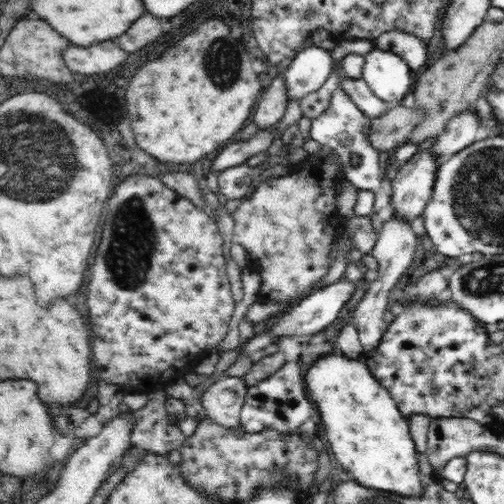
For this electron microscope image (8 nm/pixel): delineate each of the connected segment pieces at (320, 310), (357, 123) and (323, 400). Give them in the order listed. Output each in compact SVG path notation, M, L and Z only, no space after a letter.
M344 275L333 282L328 284L306 298L302 299L291 311L288 311L273 327L270 332L264 332L264 334L258 334L255 338L252 338L246 348L244 348L244 355L257 355L258 351L262 348L273 345L273 341L277 337L300 337L306 339L317 333L323 331L327 326L332 324L340 310L346 302L352 298L355 291L356 282L353 282Z
M338 90L337 94L330 98L328 108L320 116L312 119L310 137L318 142L322 148L328 148L339 156L347 180L358 190L372 190L375 192L374 214L383 216L386 212L389 193L382 191L380 166L382 152L372 147L372 142L368 138L371 120L372 118L366 116L350 97L345 96Z
M340 352L318 358L307 370L305 388L315 404L316 420L326 430L330 448L336 460L348 471L353 480L365 489L393 492L403 497L420 497L423 494L422 476L418 472L416 447L409 430L409 422L399 412L391 394L377 381L365 362L350 359Z

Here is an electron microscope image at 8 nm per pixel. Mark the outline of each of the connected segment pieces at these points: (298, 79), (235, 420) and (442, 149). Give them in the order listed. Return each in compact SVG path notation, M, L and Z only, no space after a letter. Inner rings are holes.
M304 46L283 72L287 98L301 100L306 94L322 88L330 76L333 62L331 50L319 46Z
M227 375L218 378L201 396L207 417L220 426L240 429L240 414L245 404L247 388L241 376Z
M474 108L456 114L437 136L436 144L431 148L434 155L456 154L476 142L476 132L481 121Z

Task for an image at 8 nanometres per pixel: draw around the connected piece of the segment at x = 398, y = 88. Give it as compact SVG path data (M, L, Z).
M374 48L363 55L365 63L363 66L363 75L361 76L372 89L372 92L380 99L387 103L395 105L404 104L413 90L414 74L409 68L408 63L397 54L386 52Z

